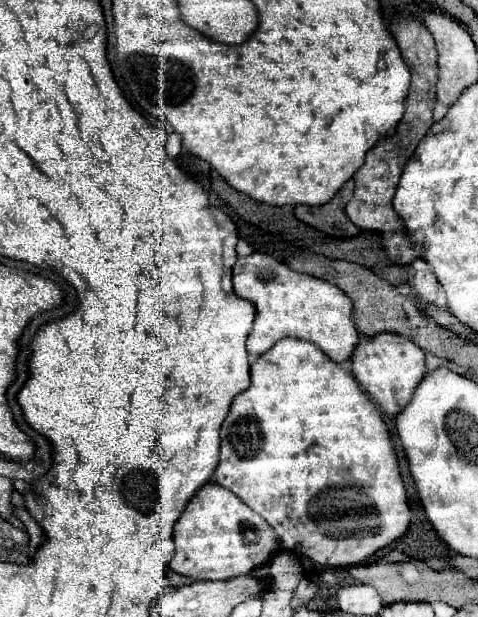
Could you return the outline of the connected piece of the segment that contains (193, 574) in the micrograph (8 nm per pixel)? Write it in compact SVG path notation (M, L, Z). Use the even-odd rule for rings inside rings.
M215 482L201 486L175 522L175 558L169 568L193 580L229 580L269 562L281 548L273 528L239 496Z

